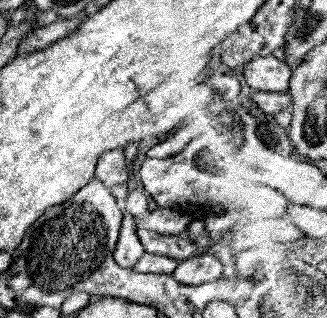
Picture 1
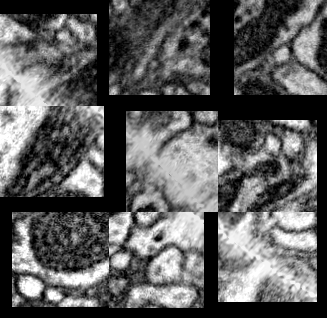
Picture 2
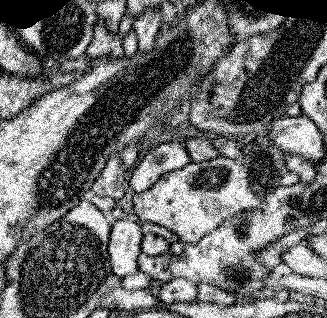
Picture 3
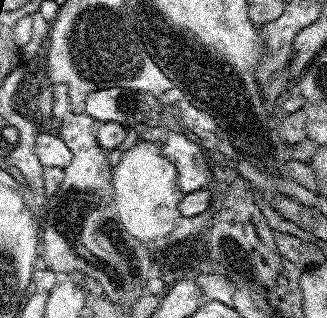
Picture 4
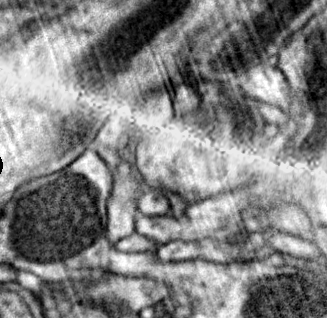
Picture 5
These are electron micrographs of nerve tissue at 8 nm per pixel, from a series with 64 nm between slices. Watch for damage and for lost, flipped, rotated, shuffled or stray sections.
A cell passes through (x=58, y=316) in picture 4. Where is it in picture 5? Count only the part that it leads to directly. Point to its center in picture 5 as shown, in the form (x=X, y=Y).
(x=287, y=217)

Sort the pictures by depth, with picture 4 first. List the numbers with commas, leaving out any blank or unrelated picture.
4, 2, 3, 5, 1

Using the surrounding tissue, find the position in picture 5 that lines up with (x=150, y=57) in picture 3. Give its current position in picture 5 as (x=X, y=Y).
(x=142, y=7)

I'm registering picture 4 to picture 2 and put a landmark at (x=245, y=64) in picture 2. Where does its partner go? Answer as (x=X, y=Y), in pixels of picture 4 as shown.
(x=217, y=251)

